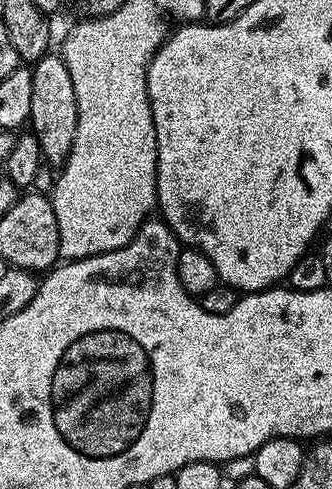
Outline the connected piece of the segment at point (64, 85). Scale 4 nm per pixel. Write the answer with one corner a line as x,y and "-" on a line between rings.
55,51
34,62
31,74
33,100
29,106
29,132
37,139
44,162
61,167
69,159
69,151
73,151
73,135
77,135
77,94
73,91
73,79
62,56

